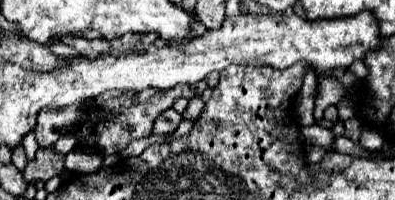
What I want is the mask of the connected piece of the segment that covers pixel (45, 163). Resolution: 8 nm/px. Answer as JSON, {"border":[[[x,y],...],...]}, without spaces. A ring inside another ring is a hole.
{"border":[[[39,149],[35,159],[27,163],[23,177],[25,181],[47,181],[63,171],[63,155],[57,155],[53,149]]]}

